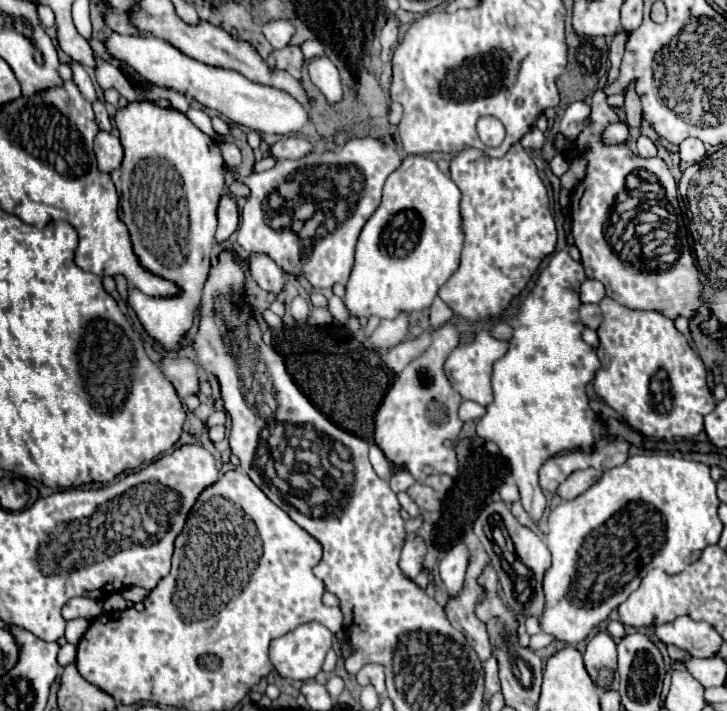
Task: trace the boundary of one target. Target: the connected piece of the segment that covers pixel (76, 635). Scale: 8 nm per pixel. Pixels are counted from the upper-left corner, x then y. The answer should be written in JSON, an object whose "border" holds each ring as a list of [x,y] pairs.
{"border":[[[84,618],[69,620],[66,623],[64,637],[67,642],[77,645],[90,623]]]}

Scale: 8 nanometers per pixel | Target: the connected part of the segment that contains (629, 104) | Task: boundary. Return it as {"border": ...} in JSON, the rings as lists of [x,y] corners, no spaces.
{"border":[[[629,84],[629,92],[625,94],[625,114],[627,114],[627,128],[635,128],[641,124],[641,104],[637,96],[633,96],[633,84]]]}

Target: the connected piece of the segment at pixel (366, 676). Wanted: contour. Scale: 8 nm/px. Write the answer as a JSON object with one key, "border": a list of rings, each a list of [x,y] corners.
{"border":[[[365,664],[365,666],[359,670],[357,680],[359,680],[361,686],[373,684],[379,694],[385,692],[385,670],[383,670],[381,664]]]}

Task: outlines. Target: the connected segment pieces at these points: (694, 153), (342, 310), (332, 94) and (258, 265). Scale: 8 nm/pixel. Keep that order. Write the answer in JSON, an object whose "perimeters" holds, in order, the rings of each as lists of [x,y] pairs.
{"perimeters":[[[[687,138],[679,144],[681,160],[687,164],[697,164],[705,158],[705,144],[699,138]]],[[[331,296],[329,298],[329,312],[339,320],[339,322],[343,322],[343,324],[347,324],[347,320],[349,320],[349,314],[347,314],[347,308],[345,308],[345,304],[343,304],[343,300],[339,298],[339,296]]],[[[328,56],[313,58],[307,66],[311,82],[325,94],[329,104],[337,104],[343,98],[343,88],[341,88],[341,78],[337,72],[337,66]]],[[[251,254],[249,262],[247,262],[249,274],[251,278],[267,292],[281,292],[283,290],[283,272],[281,268],[277,268],[277,264],[265,256],[265,254]]]]}

